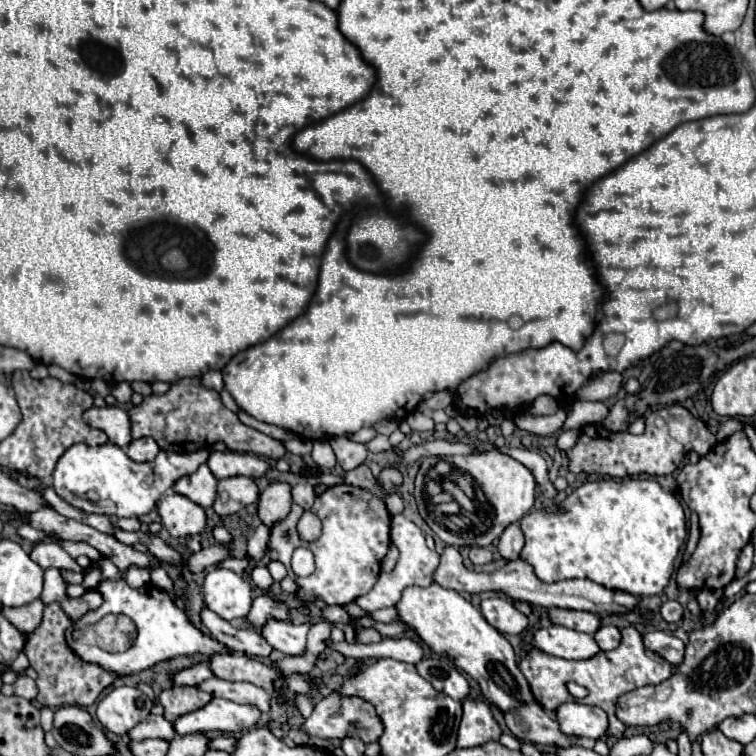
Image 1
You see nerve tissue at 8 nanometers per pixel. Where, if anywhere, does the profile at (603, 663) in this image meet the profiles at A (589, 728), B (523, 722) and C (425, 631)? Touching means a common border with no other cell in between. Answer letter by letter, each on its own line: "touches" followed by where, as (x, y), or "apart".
A: touches (592, 705)
B: touches (544, 708)
C: touches (527, 680)

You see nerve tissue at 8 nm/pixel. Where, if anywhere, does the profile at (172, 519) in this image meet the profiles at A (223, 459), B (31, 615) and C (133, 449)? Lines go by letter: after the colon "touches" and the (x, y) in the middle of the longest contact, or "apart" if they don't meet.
A: apart
B: apart
C: apart

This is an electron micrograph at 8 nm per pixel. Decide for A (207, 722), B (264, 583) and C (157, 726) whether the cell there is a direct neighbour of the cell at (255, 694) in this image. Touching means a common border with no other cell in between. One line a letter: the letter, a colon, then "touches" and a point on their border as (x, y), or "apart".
A: touches (238, 703)
B: apart
C: apart

